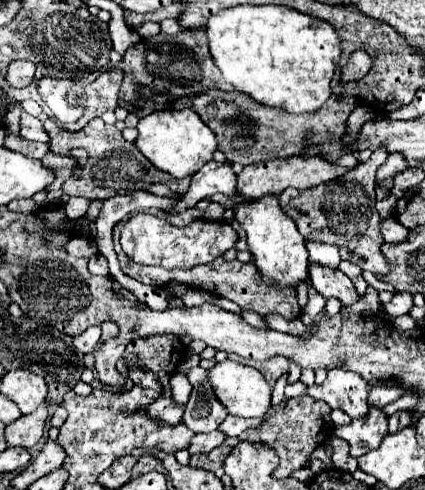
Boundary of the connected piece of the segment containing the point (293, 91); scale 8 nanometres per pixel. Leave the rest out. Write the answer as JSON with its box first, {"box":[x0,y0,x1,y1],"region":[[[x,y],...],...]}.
{"box":[206,5,342,113],"region":[[[238,5],[210,17],[206,35],[224,79],[262,105],[312,113],[332,95],[330,81],[342,57],[342,41],[324,19],[282,5]]]}

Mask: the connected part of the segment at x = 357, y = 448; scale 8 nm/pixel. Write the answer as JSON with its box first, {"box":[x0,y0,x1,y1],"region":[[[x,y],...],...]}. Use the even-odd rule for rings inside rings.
{"box":[334,407,388,457],"region":[[[370,407],[364,419],[354,419],[348,425],[336,427],[334,435],[350,443],[352,457],[360,457],[370,449],[376,449],[382,443],[386,431],[388,431],[388,415],[378,407]]]}

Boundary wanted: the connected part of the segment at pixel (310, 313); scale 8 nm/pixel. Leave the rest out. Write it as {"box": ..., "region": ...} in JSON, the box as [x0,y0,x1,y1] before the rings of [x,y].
{"box":[300,288,326,326],"region":[[[310,288],[308,295],[308,305],[302,309],[300,319],[306,326],[314,324],[314,319],[325,307],[326,299],[322,297],[314,288]]]}

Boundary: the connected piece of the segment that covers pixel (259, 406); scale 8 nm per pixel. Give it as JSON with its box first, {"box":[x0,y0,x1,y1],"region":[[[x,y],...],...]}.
{"box":[208,359,272,417],"region":[[[226,359],[226,361],[216,363],[208,371],[208,381],[210,381],[210,385],[214,385],[216,397],[226,405],[230,415],[238,415],[238,417],[264,417],[268,413],[268,409],[270,409],[272,387],[268,385],[264,375],[256,367],[234,363],[234,361]]]}

